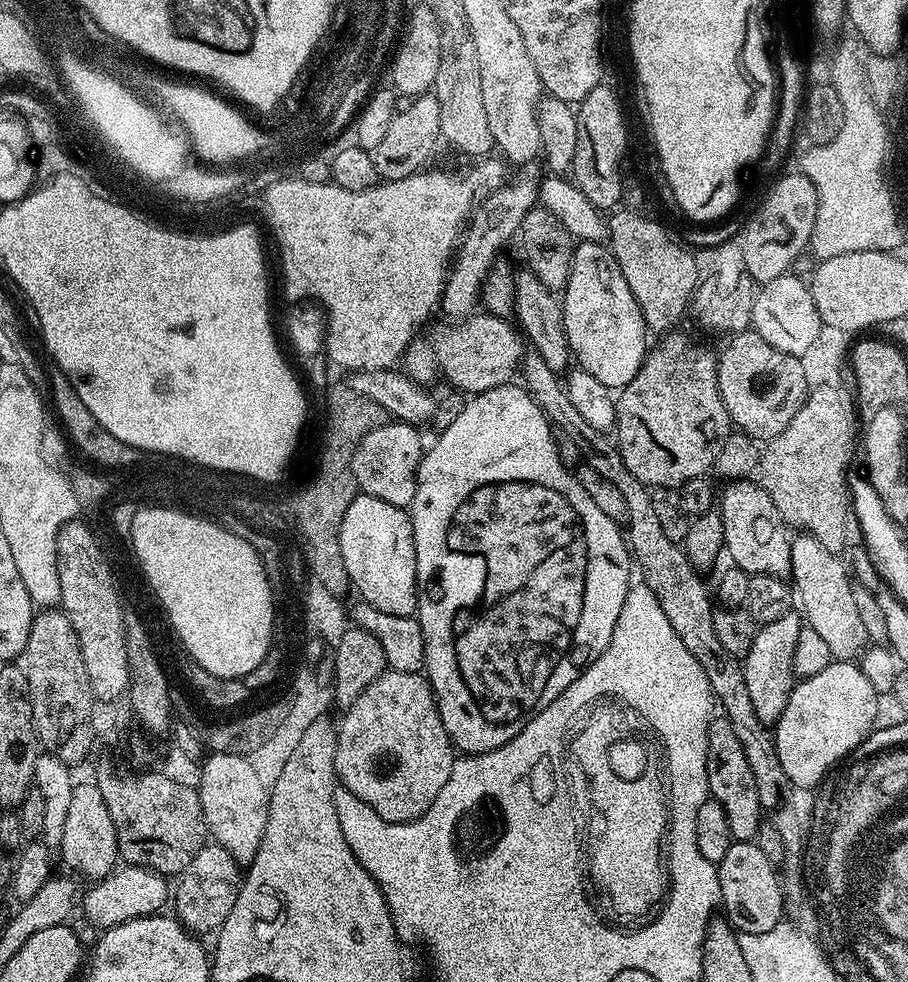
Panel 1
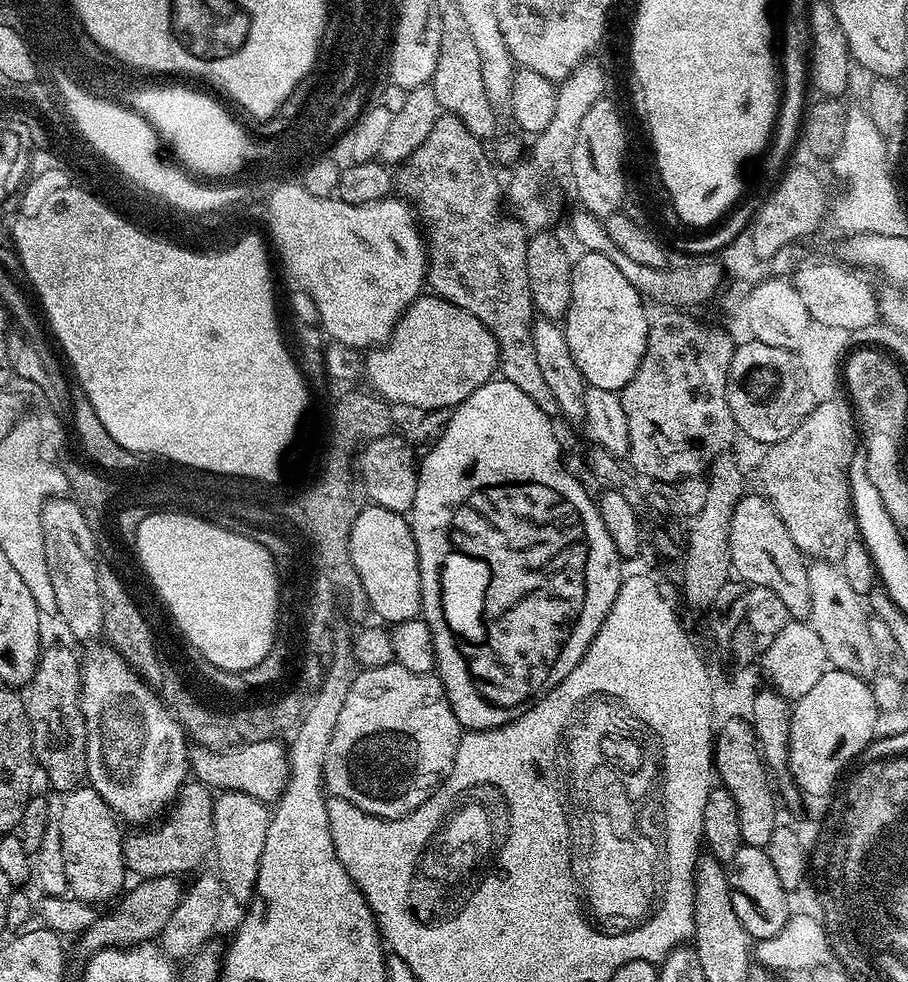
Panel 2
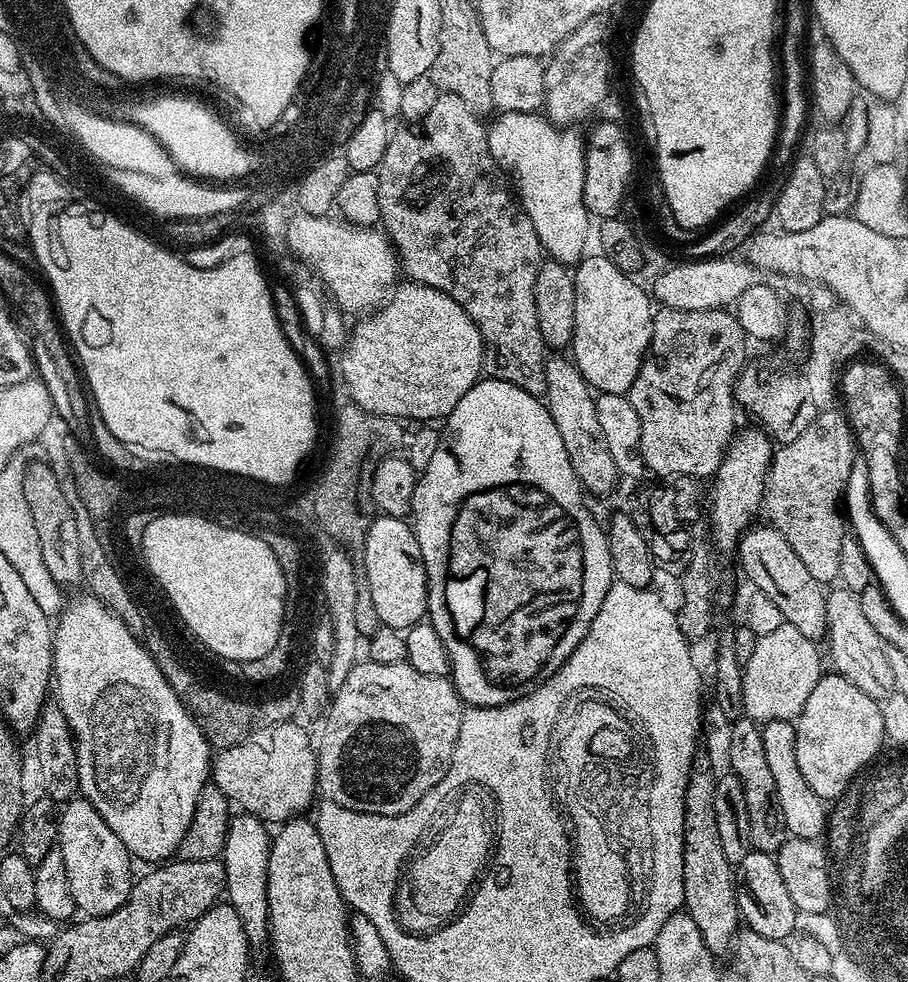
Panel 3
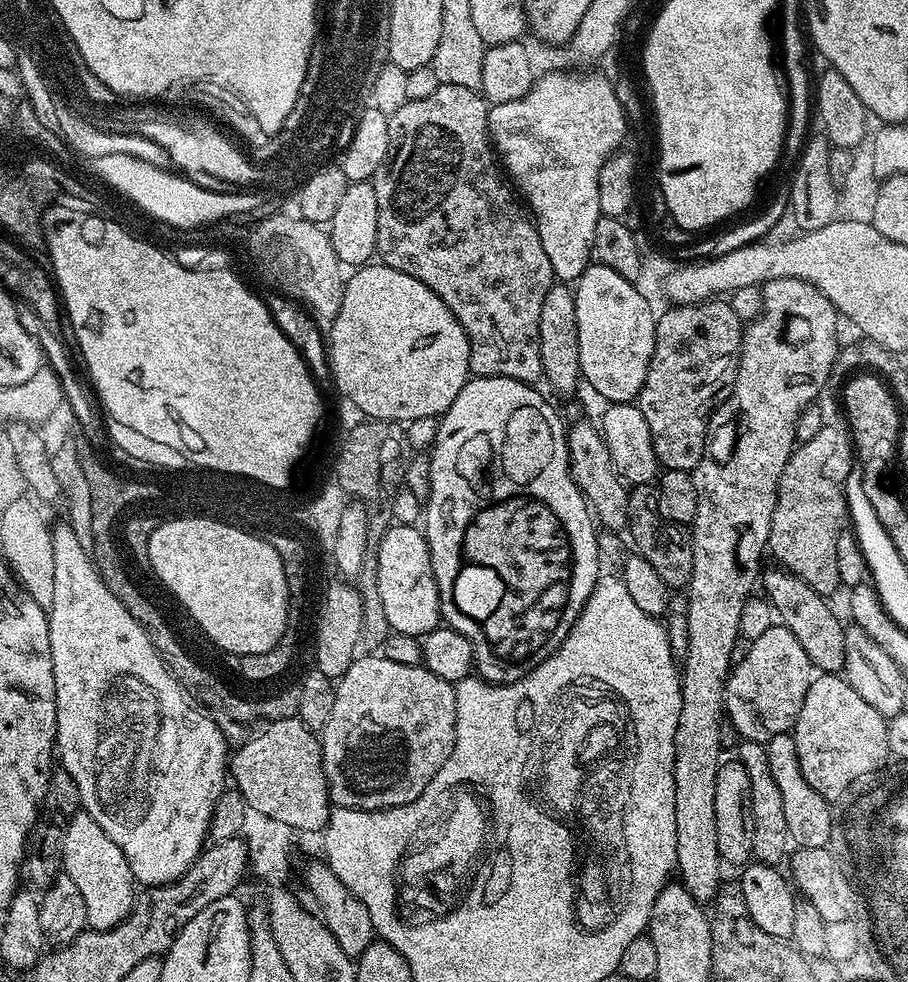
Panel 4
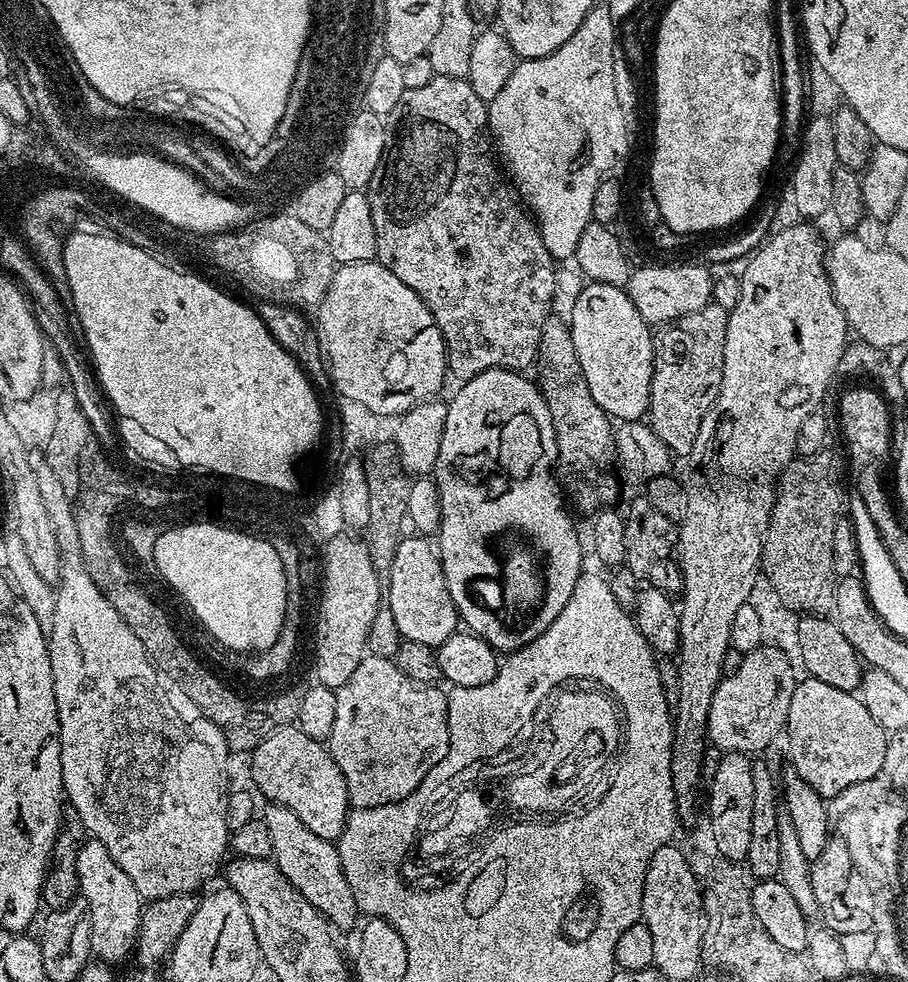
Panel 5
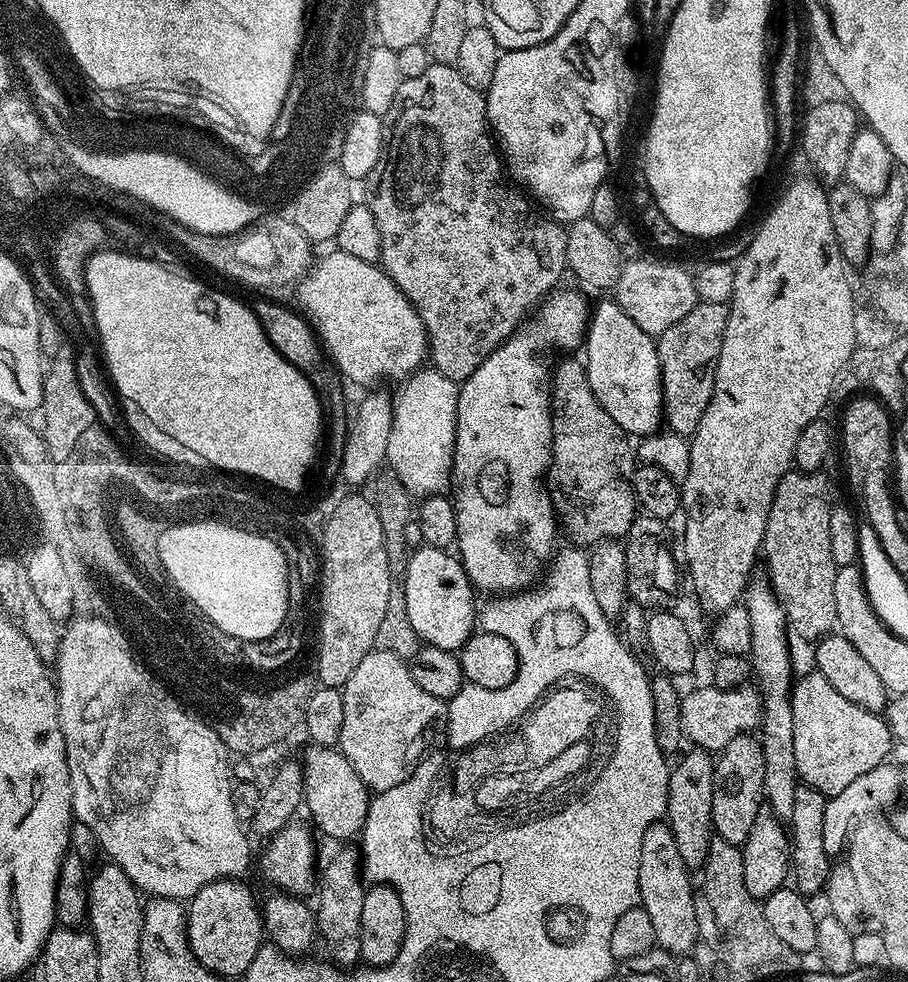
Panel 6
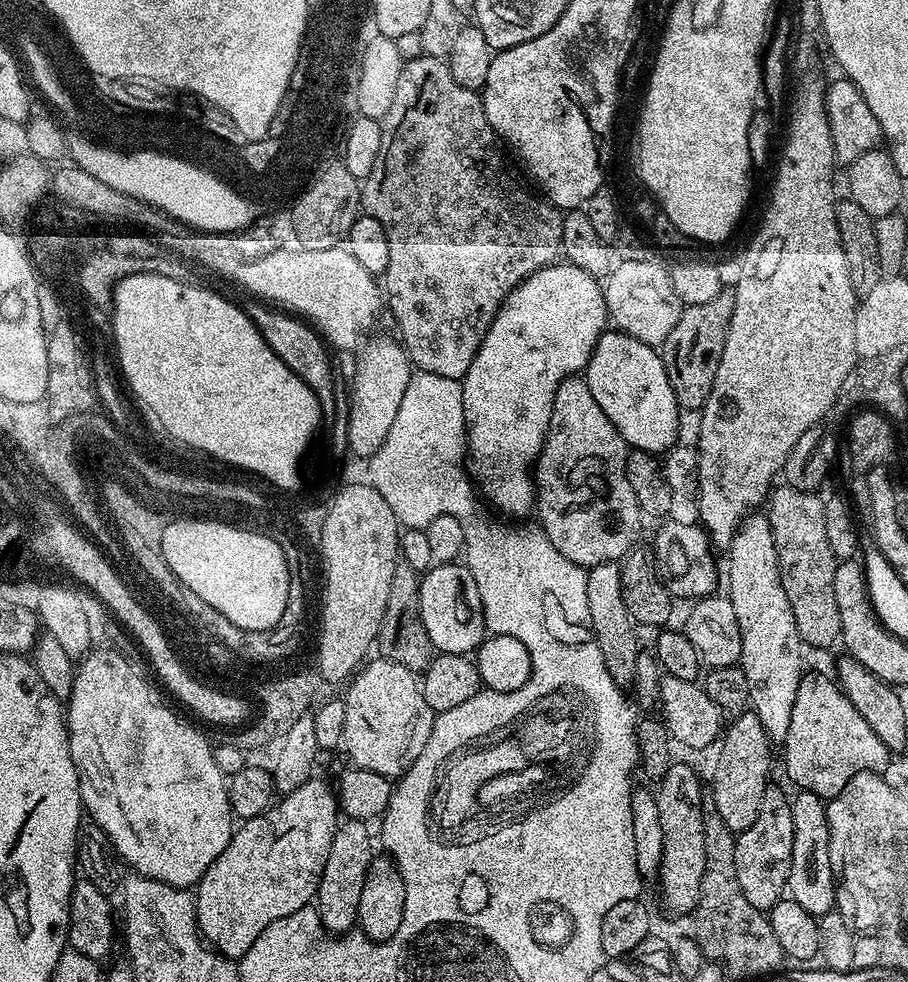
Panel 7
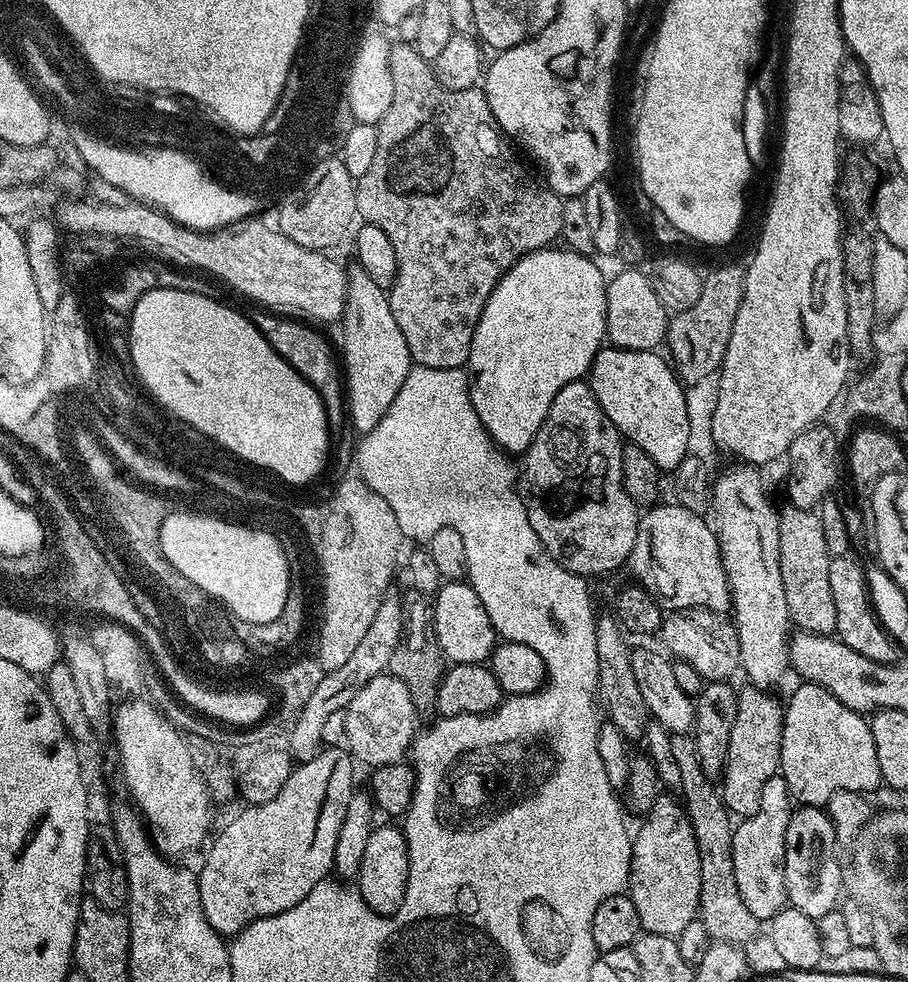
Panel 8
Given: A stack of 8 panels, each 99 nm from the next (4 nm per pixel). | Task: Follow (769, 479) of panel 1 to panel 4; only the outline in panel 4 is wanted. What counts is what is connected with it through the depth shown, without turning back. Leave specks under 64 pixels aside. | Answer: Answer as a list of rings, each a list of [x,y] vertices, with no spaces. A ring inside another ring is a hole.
[[[832,422],[819,428],[816,436],[804,443],[797,443],[792,450],[792,457],[786,462],[786,470],[782,470],[782,478],[776,491],[774,518],[770,522],[767,551],[779,567],[785,568],[790,574],[802,578],[806,586],[818,590],[822,597],[831,597],[835,588],[841,587],[838,578],[838,534],[845,531],[849,519],[847,499],[844,487],[847,475],[854,467],[854,449],[852,437],[843,427],[835,428]]]

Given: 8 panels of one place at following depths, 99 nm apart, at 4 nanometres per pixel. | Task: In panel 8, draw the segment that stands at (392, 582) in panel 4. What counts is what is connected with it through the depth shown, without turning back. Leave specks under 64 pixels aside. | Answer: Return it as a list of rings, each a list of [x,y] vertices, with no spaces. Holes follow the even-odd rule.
[[[467,582],[441,583],[432,604],[432,621],[436,627],[436,637],[440,643],[440,649],[444,651],[445,657],[452,664],[483,664],[491,657],[492,651],[497,646],[498,637],[496,628],[490,622],[490,614],[486,614],[486,606],[482,606],[478,594]]]

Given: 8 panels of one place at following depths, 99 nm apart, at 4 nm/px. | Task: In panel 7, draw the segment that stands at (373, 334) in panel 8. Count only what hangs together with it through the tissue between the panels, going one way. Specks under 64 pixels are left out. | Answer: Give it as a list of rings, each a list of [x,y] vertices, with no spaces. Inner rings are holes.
[[[375,336],[359,349],[361,352],[356,360],[356,373],[352,376],[352,401],[346,404],[347,451],[363,458],[370,458],[378,446],[386,442],[386,434],[390,426],[394,426],[398,406],[402,406],[402,394],[406,394],[406,386],[410,386],[414,371],[414,365],[399,339]]]

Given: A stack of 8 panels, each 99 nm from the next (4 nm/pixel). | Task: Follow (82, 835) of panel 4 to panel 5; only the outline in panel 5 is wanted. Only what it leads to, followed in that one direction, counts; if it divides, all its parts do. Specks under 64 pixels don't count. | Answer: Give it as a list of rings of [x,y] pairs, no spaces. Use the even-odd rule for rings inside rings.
[[[88,838],[80,846],[74,866],[78,870],[79,895],[88,903],[86,915],[90,922],[92,956],[109,966],[117,966],[127,956],[129,959],[133,955],[146,904],[134,887],[134,882],[130,882],[130,874],[126,874],[126,870],[122,870],[122,866],[110,858],[110,850],[106,850],[102,842]]]

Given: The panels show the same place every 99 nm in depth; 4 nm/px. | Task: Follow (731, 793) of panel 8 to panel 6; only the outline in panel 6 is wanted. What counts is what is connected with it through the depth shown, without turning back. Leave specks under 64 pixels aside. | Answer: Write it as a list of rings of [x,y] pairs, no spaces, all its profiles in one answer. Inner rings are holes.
[[[745,734],[734,738],[715,757],[714,767],[714,794],[712,795],[712,826],[715,835],[720,836],[731,844],[743,845],[750,834],[750,826],[754,826],[754,818],[758,818],[764,799],[764,775],[766,766],[762,758],[762,746],[755,735]]]

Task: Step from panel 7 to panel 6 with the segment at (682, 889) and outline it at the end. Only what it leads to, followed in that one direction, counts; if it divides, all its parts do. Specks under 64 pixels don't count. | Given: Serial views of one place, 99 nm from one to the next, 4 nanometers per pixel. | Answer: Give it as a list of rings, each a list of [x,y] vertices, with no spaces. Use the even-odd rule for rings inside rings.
[[[695,746],[689,747],[689,752],[685,751],[679,757],[680,761],[671,765],[668,774],[668,811],[666,813],[666,823],[672,828],[674,842],[678,842],[678,854],[682,854],[682,862],[689,870],[703,869],[706,858],[708,857],[708,847],[714,835],[712,826],[712,795],[714,794],[714,767],[713,753],[704,748]]]

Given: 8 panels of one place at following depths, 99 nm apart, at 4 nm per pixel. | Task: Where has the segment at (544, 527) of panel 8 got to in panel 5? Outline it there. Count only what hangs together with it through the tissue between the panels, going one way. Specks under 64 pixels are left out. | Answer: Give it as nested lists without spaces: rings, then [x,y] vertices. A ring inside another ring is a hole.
[[[556,314],[549,315],[542,326],[540,345],[534,361],[535,379],[544,393],[544,401],[550,410],[556,435],[556,458],[558,476],[568,487],[567,495],[578,507],[584,508],[588,500],[600,504],[612,500],[616,492],[611,488],[612,476],[607,470],[616,460],[616,434],[613,421],[590,398],[590,386],[586,386],[586,374],[582,374],[582,362],[578,362],[578,350],[574,350],[574,338],[567,319],[559,320]]]

